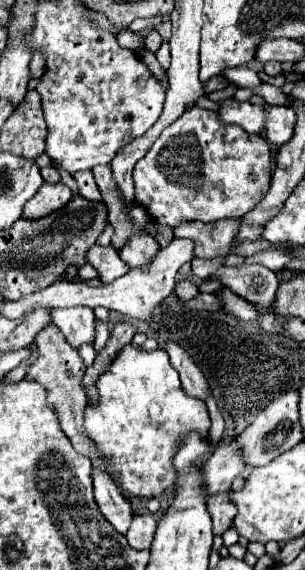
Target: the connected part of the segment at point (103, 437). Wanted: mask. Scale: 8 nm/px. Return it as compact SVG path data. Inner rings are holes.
M130 344L122 348L96 386L100 400L96 406L86 406L86 434L110 460L114 474L122 478L122 486L140 498L154 498L170 490L176 482L172 460L184 438L190 432L202 438L208 436L210 416L206 404L190 398L182 390L178 372L170 366L164 350L142 352Z

